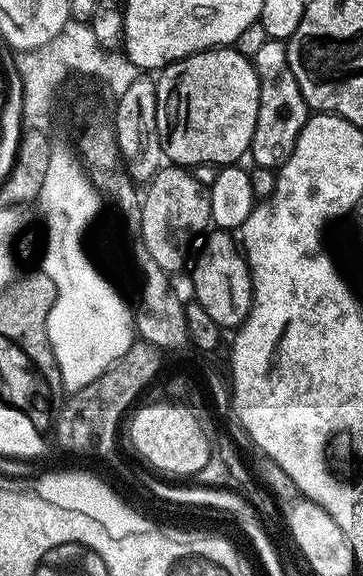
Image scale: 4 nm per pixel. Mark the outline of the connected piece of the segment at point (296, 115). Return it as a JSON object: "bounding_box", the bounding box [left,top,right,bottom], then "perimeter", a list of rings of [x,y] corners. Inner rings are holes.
{"bounding_box":[250,40,310,170],"perimeter":[[[269,40],[262,43],[258,55],[250,58],[258,75],[258,123],[254,123],[254,135],[250,157],[261,169],[279,170],[280,166],[290,159],[294,151],[294,143],[298,143],[298,135],[307,123],[310,110],[306,99],[302,99],[302,87],[298,87],[298,79],[294,79],[294,71],[290,71],[288,47],[285,42]]]}

